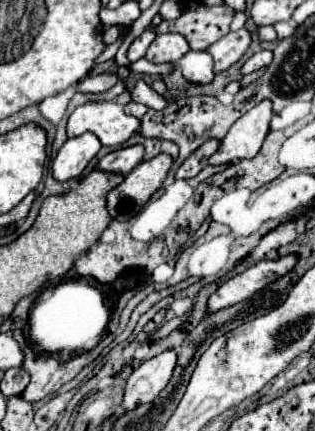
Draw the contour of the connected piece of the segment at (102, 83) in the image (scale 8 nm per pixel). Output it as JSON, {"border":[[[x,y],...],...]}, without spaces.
{"border":[[[102,73],[102,75],[88,75],[82,81],[76,83],[76,91],[78,93],[102,93],[108,91],[110,87],[114,87],[118,81],[118,75],[114,73]]]}

